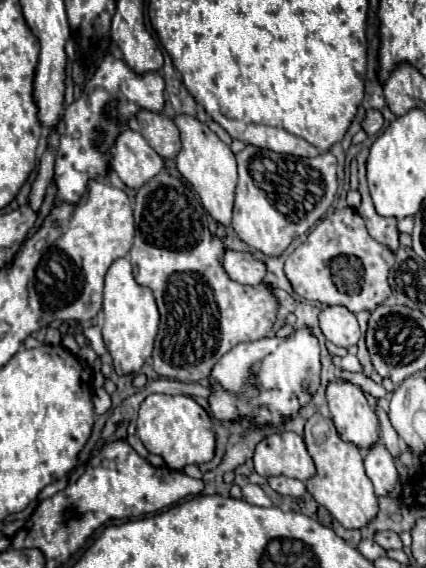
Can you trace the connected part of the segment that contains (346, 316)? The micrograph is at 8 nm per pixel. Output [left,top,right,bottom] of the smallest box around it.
[320,306,362,348]

